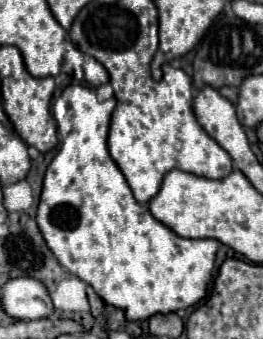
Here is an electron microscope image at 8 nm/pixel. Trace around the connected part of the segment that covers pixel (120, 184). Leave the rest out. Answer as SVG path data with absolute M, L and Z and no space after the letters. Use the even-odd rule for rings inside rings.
M82 84L68 85L56 99L52 113L58 123L60 151L46 169L36 221L60 265L92 285L108 305L122 309L126 319L140 321L154 313L174 313L202 301L214 273L214 259L220 243L216 239L178 237L164 223L154 219L146 205L140 205L134 199L126 177L108 153L106 139L114 107L114 97L100 101L94 89Z

